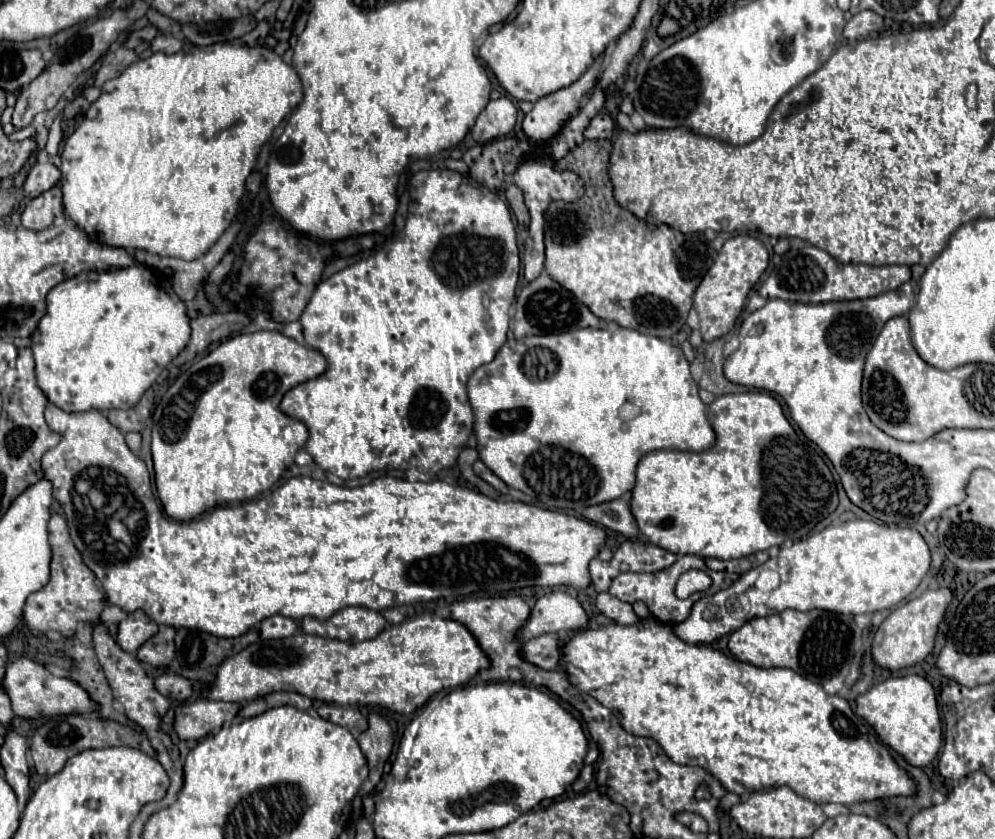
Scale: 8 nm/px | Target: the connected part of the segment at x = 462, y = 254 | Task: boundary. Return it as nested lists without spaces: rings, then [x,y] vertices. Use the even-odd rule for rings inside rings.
[[[421,170],[411,178],[409,196],[411,196],[409,216],[399,236],[369,258],[358,260],[347,268],[339,270],[337,274],[331,274],[323,282],[319,282],[299,318],[303,326],[305,344],[319,350],[327,358],[327,370],[319,378],[291,388],[281,400],[281,410],[287,416],[305,422],[309,430],[309,440],[305,444],[305,450],[299,450],[295,456],[295,462],[299,466],[311,464],[315,460],[315,464],[321,466],[325,472],[329,470],[341,478],[361,478],[373,470],[409,470],[409,468],[415,468],[429,476],[437,476],[437,472],[457,462],[457,456],[465,448],[467,438],[473,430],[473,412],[467,400],[467,378],[481,364],[491,362],[507,338],[509,308],[515,300],[515,288],[519,281],[519,248],[515,240],[515,226],[504,200],[499,200],[497,194],[493,194],[479,182],[459,172]],[[347,352],[355,354],[351,362]]]

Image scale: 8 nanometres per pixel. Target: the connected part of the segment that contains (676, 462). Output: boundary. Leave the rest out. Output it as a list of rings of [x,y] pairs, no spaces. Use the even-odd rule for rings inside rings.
[[[749,390],[742,393],[725,394],[715,398],[709,408],[707,408],[707,416],[709,416],[709,422],[713,424],[713,430],[717,434],[717,440],[715,444],[705,450],[705,452],[673,452],[673,450],[655,450],[655,452],[649,452],[641,458],[641,462],[637,464],[637,482],[633,486],[633,492],[631,492],[631,512],[633,512],[633,518],[637,522],[637,528],[639,532],[655,546],[663,548],[663,550],[669,550],[677,556],[685,556],[685,554],[695,554],[695,556],[701,556],[701,558],[719,558],[719,560],[733,560],[733,558],[743,558],[743,556],[749,556],[749,554],[755,554],[759,550],[767,550],[771,546],[781,546],[783,542],[787,540],[801,540],[805,538],[817,522],[821,522],[825,516],[829,516],[837,504],[839,504],[839,498],[837,498],[837,488],[835,488],[835,480],[831,476],[831,470],[829,466],[825,464],[825,458],[817,452],[817,448],[811,444],[811,442],[801,442],[797,432],[791,428],[789,420],[785,418],[779,402],[771,396],[771,394],[765,394],[765,391]]]

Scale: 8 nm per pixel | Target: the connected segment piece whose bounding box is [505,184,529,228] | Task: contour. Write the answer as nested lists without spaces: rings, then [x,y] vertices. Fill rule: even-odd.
[[[507,184],[505,198],[507,198],[507,202],[509,202],[509,206],[511,206],[511,210],[513,210],[515,218],[517,218],[517,224],[521,228],[527,228],[529,226],[529,210],[527,210],[527,206],[523,202],[523,192],[515,184]]]

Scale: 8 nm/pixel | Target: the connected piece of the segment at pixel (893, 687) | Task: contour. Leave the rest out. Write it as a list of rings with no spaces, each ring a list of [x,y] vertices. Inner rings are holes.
[[[917,674],[887,678],[881,684],[869,688],[865,694],[857,696],[855,714],[867,720],[883,744],[891,746],[901,754],[911,766],[925,768],[933,762],[941,748],[941,718],[937,708],[937,696],[933,686]]]

